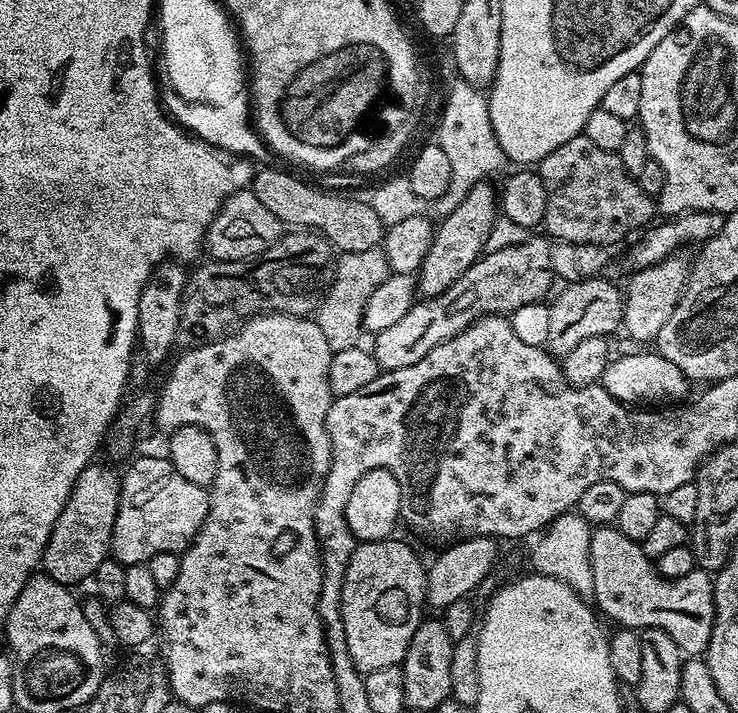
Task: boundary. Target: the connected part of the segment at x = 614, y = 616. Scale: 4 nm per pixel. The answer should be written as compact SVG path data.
M600 526L590 538L590 566L594 570L594 590L591 599L601 613L605 612L620 628L639 630L657 628L666 630L674 642L678 642L681 653L696 658L707 653L710 634L714 630L714 590L713 577L703 570L686 574L686 578L668 580L656 570L643 547L637 541L626 538L615 526Z

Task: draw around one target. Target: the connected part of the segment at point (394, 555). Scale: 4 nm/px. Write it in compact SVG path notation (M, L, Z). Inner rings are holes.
M396 539L366 540L357 543L348 565L345 563L342 568L342 626L346 630L346 646L350 650L350 658L354 658L354 666L362 673L382 670L385 666L395 664L403 665L410 638L414 638L414 630L418 630L422 619L420 611L425 611L426 608L425 561L422 562L416 557L416 552L410 545Z

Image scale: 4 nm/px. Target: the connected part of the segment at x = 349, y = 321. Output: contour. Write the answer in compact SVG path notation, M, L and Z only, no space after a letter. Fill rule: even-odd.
M373 250L362 253L343 253L335 261L334 271L315 313L316 324L322 330L326 342L333 352L357 347L364 326L364 311L370 294L390 275L383 251ZM341 259L341 260L340 260Z

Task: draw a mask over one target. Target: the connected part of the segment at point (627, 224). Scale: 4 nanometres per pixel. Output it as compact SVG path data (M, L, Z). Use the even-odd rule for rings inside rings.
M583 134L570 138L570 142L562 142L558 150L550 150L550 154L546 154L546 158L540 160L538 171L546 186L546 214L542 228L553 241L611 246L610 244L618 243L627 232L651 225L654 220L652 215L657 215L657 201L647 196L642 190L639 179L623 168L619 153L607 152L594 146L594 142L590 142L590 138L586 138Z

